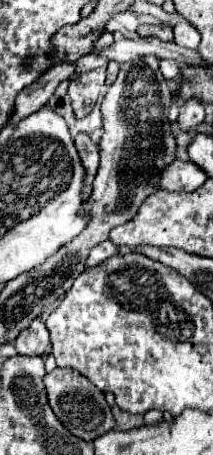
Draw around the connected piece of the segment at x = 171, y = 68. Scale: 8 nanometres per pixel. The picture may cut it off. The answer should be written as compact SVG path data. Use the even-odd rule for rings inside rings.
M161 60L161 72L163 72L165 80L171 82L171 80L175 80L179 76L179 66L173 60Z

